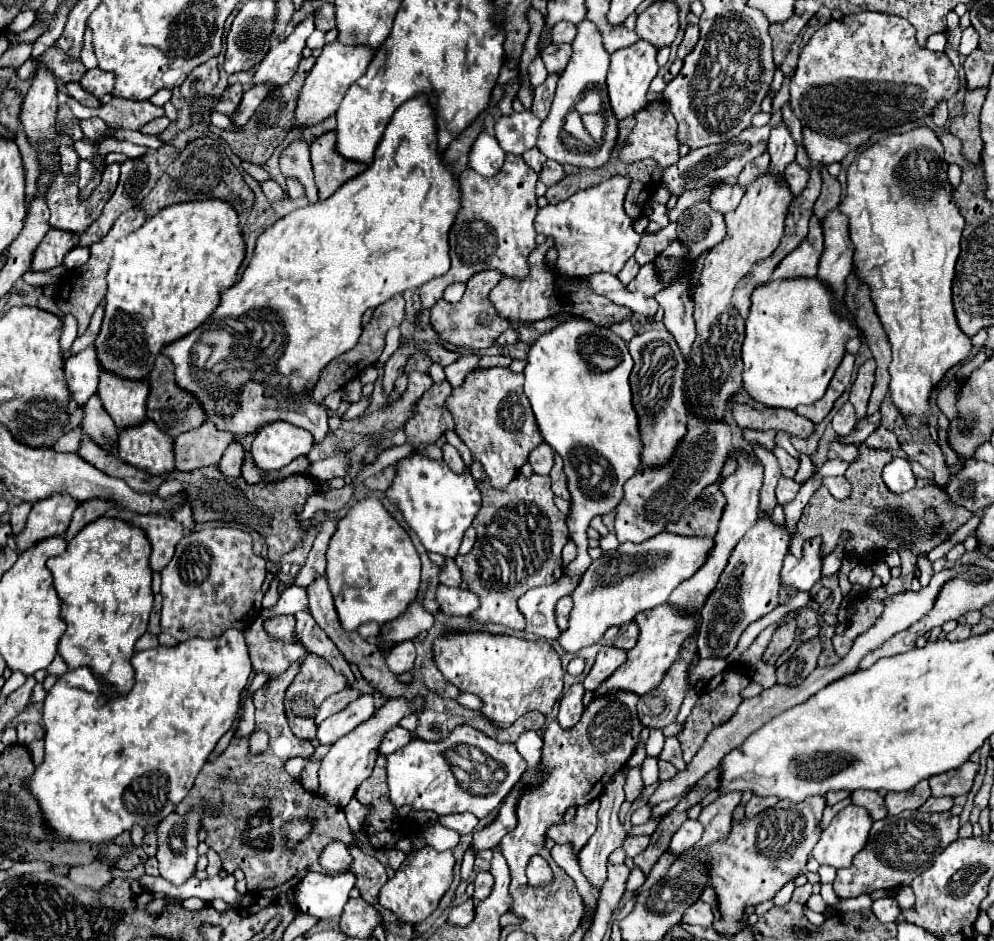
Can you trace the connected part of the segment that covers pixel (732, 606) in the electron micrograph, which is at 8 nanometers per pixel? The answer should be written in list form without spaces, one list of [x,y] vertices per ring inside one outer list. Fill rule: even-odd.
[[[759,516],[757,524],[739,540],[717,588],[701,610],[703,622],[697,634],[699,658],[727,658],[735,650],[743,630],[779,606],[779,572],[789,548],[787,542],[787,530],[775,526],[769,516]]]

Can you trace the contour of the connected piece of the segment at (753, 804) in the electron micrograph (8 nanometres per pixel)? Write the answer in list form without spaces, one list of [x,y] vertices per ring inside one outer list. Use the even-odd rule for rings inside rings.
[[[751,796],[751,800],[747,802],[745,806],[745,816],[755,816],[759,814],[763,808],[769,808],[769,806],[775,806],[779,800],[775,796],[771,798],[761,798],[761,796]]]

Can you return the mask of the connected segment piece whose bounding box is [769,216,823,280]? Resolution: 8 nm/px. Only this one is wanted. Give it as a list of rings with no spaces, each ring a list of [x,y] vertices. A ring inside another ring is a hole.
[[[813,216],[809,222],[809,234],[803,244],[781,260],[769,280],[789,280],[789,278],[813,278],[817,276],[817,264],[823,252],[823,232],[819,220]]]

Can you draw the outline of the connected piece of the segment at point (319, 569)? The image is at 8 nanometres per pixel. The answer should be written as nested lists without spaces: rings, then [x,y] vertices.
[[[327,520],[321,528],[321,532],[317,534],[315,538],[315,544],[307,556],[307,562],[305,566],[301,568],[299,576],[295,578],[295,586],[299,588],[309,588],[309,584],[315,580],[315,578],[321,578],[325,576],[325,550],[327,550],[327,544],[335,532],[335,526],[337,526],[337,520]]]

